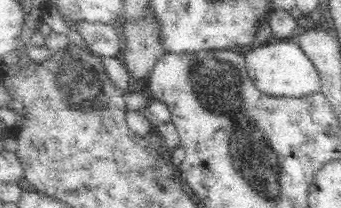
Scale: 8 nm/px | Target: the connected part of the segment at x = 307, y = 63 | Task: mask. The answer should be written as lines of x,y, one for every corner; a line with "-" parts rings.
295,39
270,40
252,51
245,57
245,66
254,86
258,91
267,96
274,97
304,97
321,91
321,81
318,70
310,58
299,47

